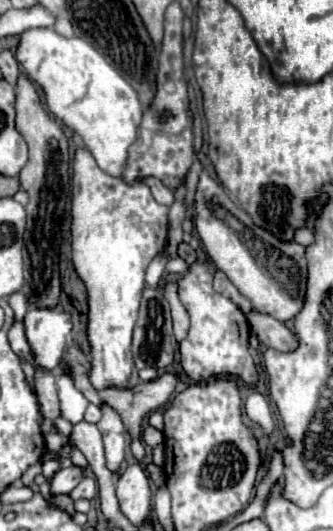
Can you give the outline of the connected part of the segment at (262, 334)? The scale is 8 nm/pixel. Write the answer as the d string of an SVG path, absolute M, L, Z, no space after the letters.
M250 310L244 316L250 324L252 334L260 340L260 344L264 344L268 348L276 348L280 352L290 352L298 346L294 340L294 334L286 328L284 322L268 316L268 314L256 312L256 310Z

